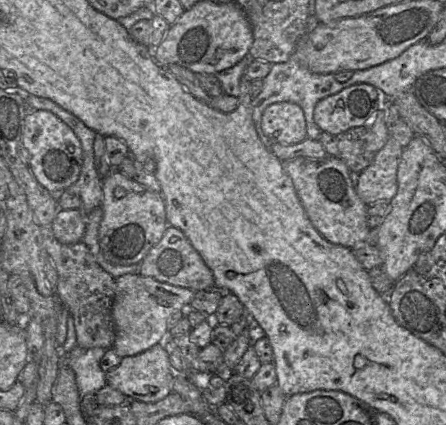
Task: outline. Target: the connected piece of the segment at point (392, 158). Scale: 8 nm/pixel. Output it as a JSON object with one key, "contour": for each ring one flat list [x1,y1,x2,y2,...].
{"contour":[[389,137,373,162,359,173,355,189,368,207,379,201,391,201,397,193,397,170,402,151,401,145]]}

